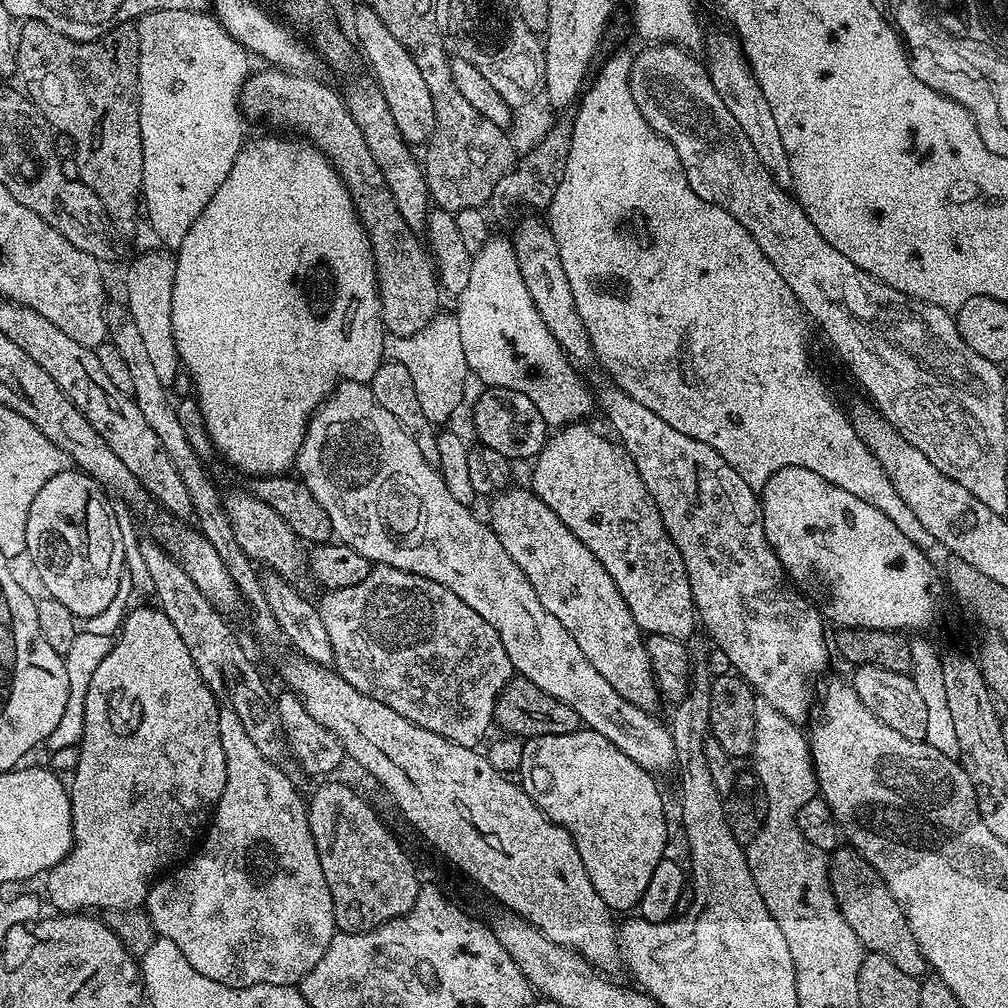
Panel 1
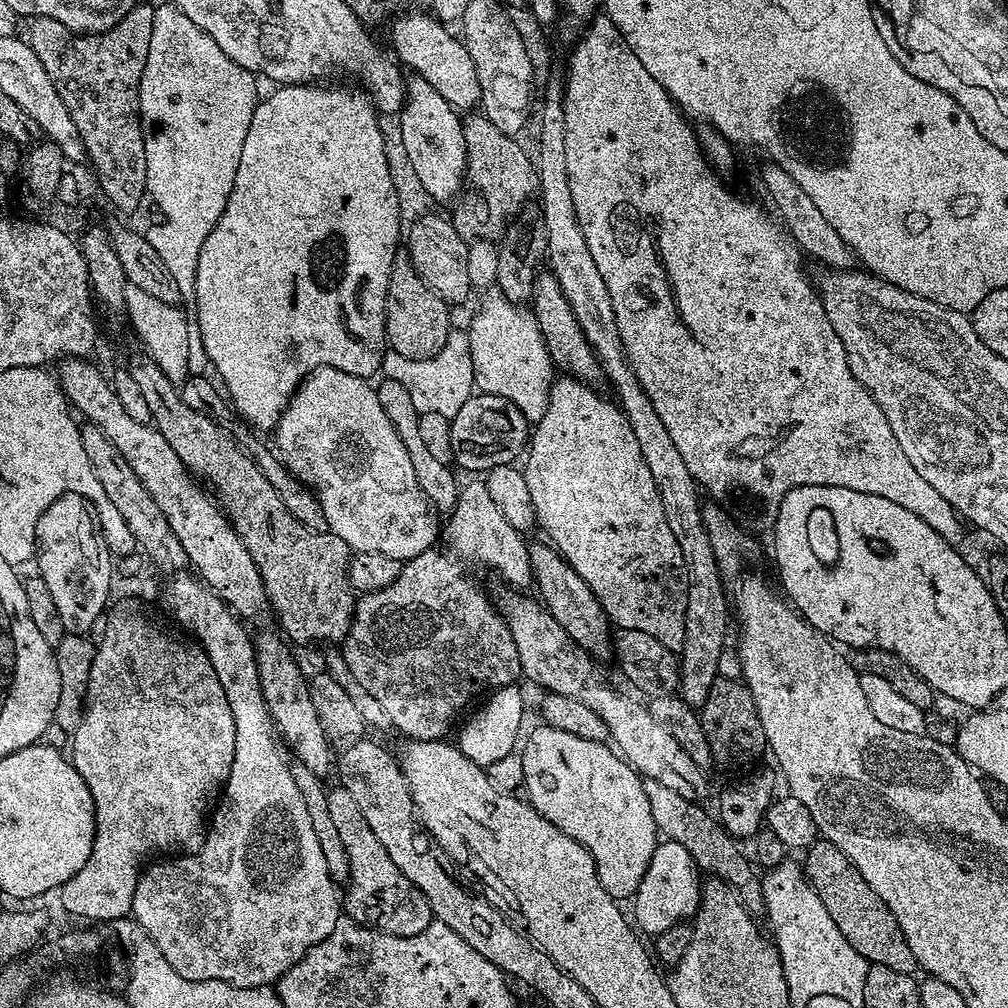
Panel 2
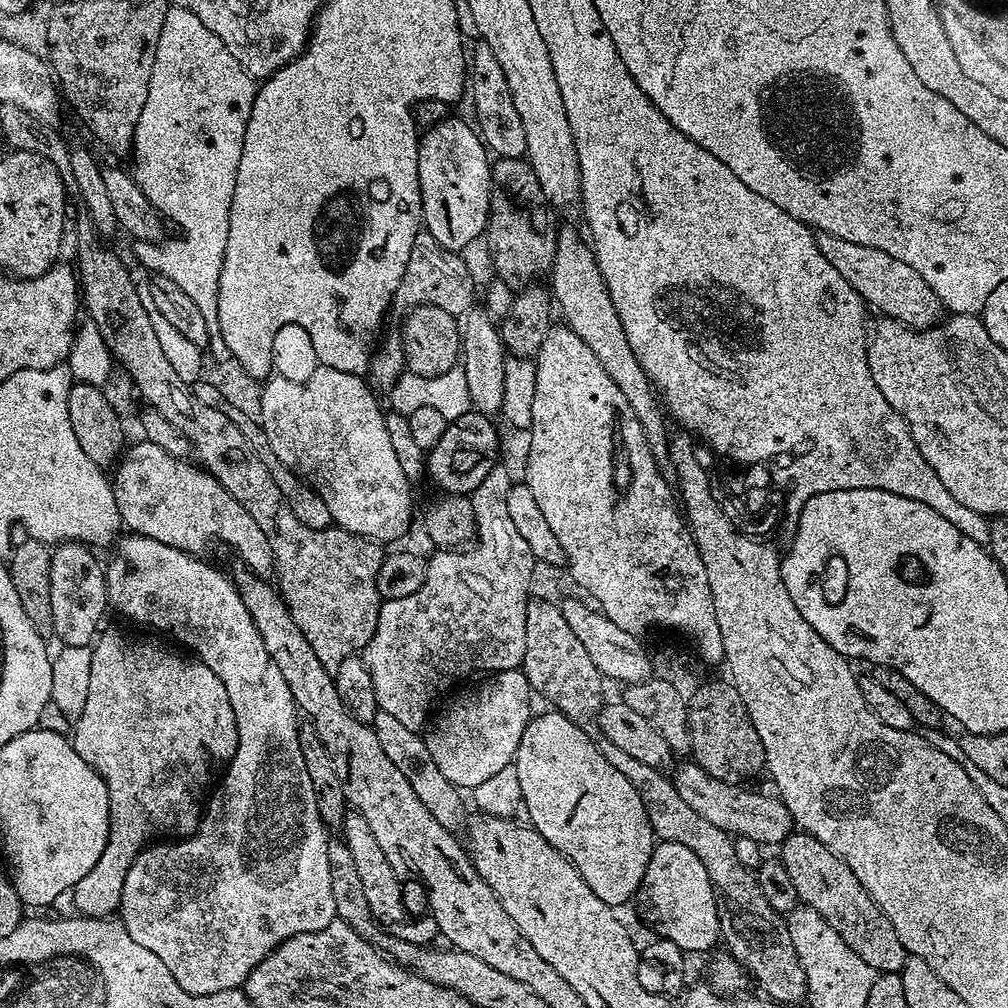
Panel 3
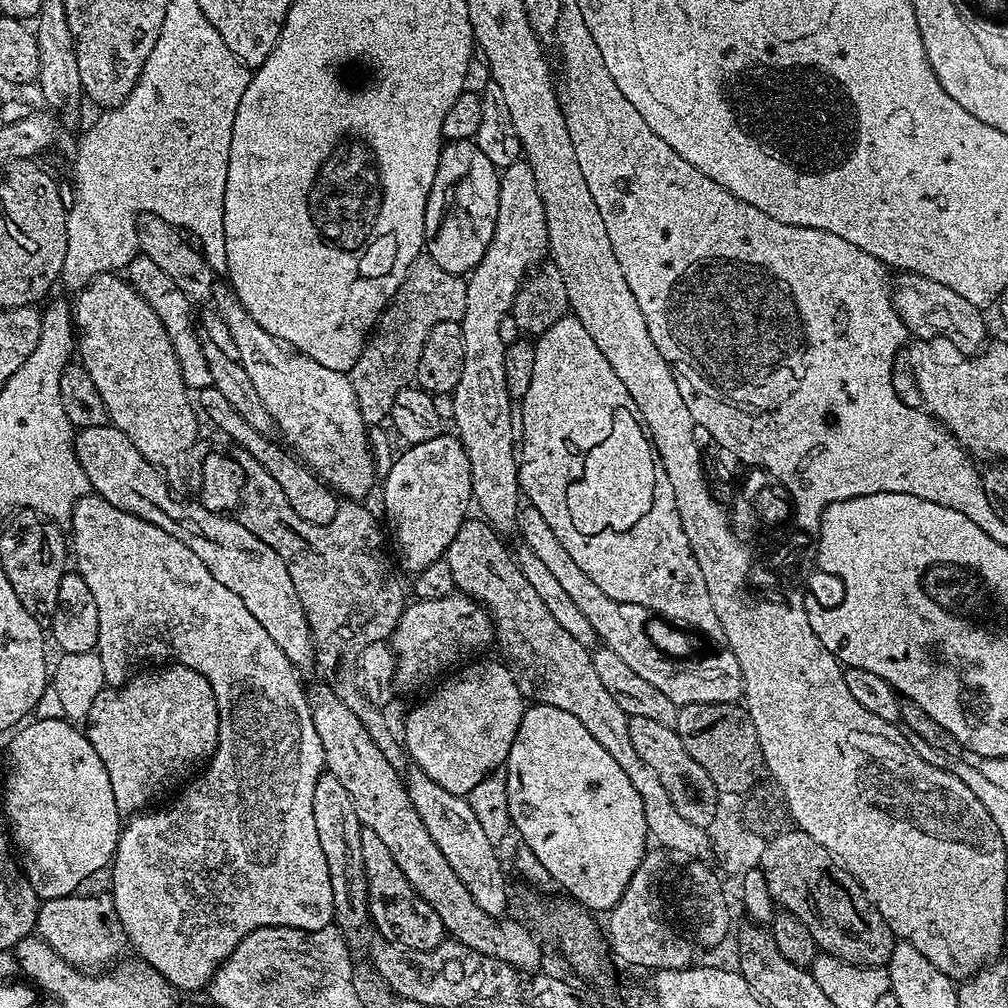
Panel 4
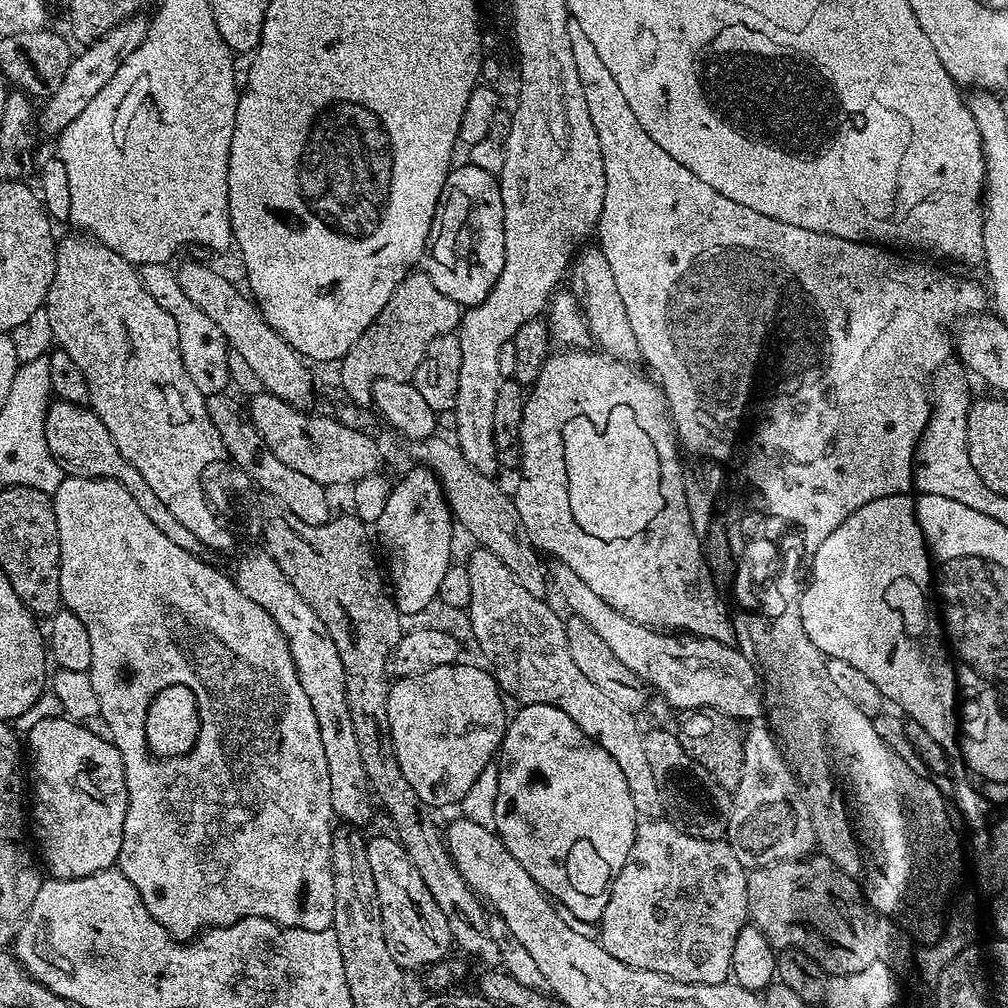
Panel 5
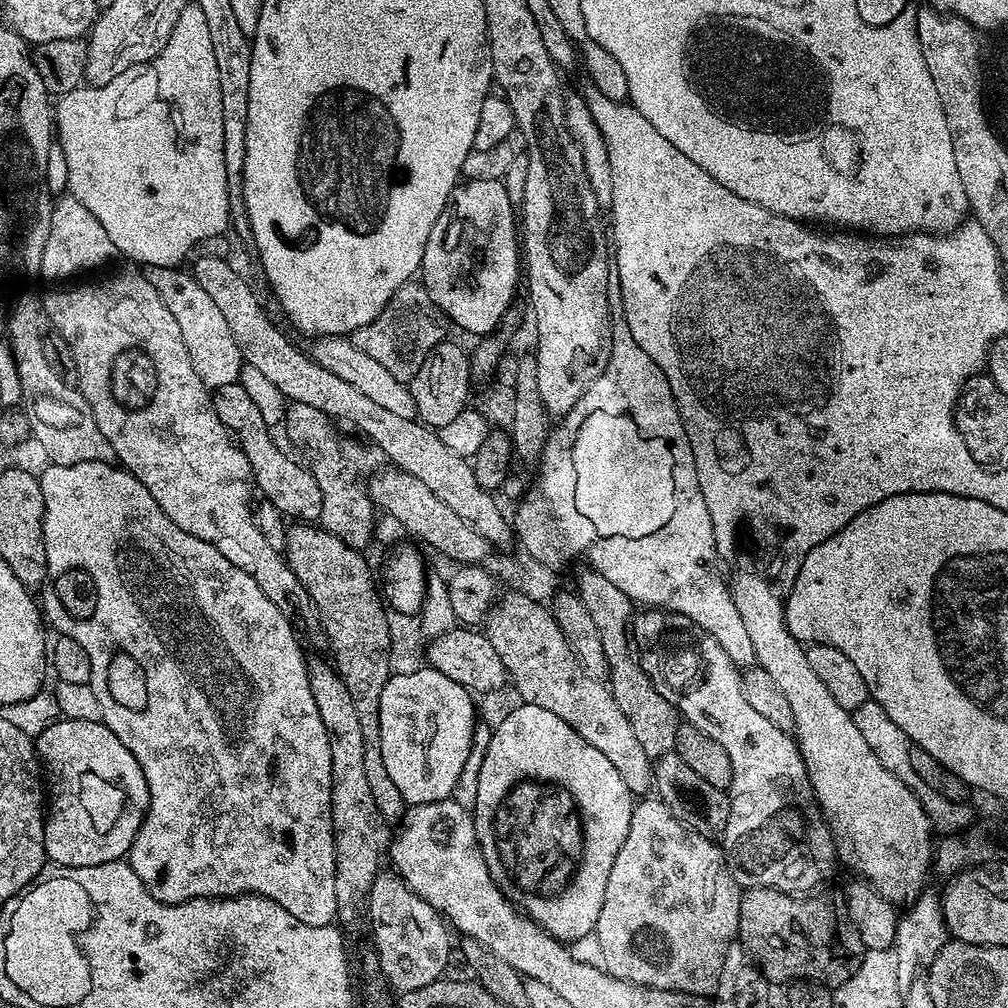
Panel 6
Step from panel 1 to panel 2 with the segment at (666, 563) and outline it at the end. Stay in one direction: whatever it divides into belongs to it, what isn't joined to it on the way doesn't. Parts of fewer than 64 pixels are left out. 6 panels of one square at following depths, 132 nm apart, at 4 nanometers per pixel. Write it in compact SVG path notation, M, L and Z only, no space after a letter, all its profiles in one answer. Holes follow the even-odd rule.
M571 374L555 381L550 390L550 398L546 406L546 414L542 414L540 420L535 421L530 432L530 439L526 445L526 457L528 461L522 464L522 471L526 478L526 486L530 490L530 499L534 502L536 511L536 523L542 529L553 548L563 556L565 562L571 566L590 586L590 590L598 598L602 610L608 616L609 621L617 629L629 628L630 630L642 630L642 634L651 634L658 638L662 646L673 650L679 650L684 641L684 619L686 618L686 594L688 593L688 581L684 578L684 563L682 562L682 550L678 550L678 541L674 534L670 534L670 525L666 522L666 510L662 510L662 498L654 486L654 477L650 474L650 466L646 466L646 458L642 458L642 446L638 446L638 438L634 438L634 430L630 430L630 422L624 417L623 412L611 399L603 400L595 391L595 387L589 386L583 380L577 380Z

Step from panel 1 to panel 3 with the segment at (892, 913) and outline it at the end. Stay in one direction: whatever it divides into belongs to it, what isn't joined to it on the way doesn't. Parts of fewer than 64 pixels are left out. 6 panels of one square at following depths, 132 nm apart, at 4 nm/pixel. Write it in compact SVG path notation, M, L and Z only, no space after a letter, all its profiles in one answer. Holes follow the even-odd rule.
M803 830L793 831L779 845L778 859L790 874L791 885L797 892L799 903L812 908L819 916L826 918L830 926L870 966L877 974L882 972L903 972L908 961L908 951L902 946L902 938L894 934L894 926L890 926L890 918L882 914L882 910L872 901L868 891L854 878L850 866L842 862L818 838L814 838Z

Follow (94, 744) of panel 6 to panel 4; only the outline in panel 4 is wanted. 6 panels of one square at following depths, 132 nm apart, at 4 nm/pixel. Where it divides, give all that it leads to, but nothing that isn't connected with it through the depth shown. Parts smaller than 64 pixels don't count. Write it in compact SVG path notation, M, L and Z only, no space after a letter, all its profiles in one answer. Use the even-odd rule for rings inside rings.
M33 719L28 723L25 723L23 727L15 733L17 736L8 744L8 769L4 772L4 812L8 815L6 824L10 829L10 839L15 851L18 853L19 863L24 869L24 876L30 882L30 886L34 886L34 894L43 902L73 895L73 893L79 889L76 888L79 884L86 883L95 872L100 872L103 868L105 871L105 869L111 865L112 858L116 854L116 847L120 841L122 814L114 802L114 790L110 790L110 774L106 774L106 766L102 766L102 758L98 758L98 750L94 750L94 746L90 746L87 735L85 735L81 729L79 732L79 730L76 729L79 727L77 727L75 723L69 722L67 719Z

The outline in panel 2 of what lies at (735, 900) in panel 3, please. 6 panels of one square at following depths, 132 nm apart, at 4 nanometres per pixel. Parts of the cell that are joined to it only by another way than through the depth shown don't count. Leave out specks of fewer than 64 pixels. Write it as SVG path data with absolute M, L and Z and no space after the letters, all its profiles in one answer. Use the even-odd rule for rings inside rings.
M644 780L646 798L650 802L650 814L654 814L654 826L663 839L679 842L690 850L690 858L694 858L701 873L718 880L727 880L730 887L736 889L740 901L753 914L764 912L764 890L761 877L754 867L753 861L740 853L741 845L721 826L719 819L711 811L703 807L703 803L682 798L682 794L674 794L674 790L662 786L653 780Z

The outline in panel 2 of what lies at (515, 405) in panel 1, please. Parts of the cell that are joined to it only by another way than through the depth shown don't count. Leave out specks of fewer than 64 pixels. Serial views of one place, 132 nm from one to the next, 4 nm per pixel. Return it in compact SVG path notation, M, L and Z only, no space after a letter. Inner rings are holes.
M489 392L472 394L458 414L451 419L450 426L450 446L452 447L452 458L457 469L465 468L468 472L480 472L486 474L494 466L511 464L517 458L516 455L525 451L530 439L530 421L510 402L501 396L495 396Z

